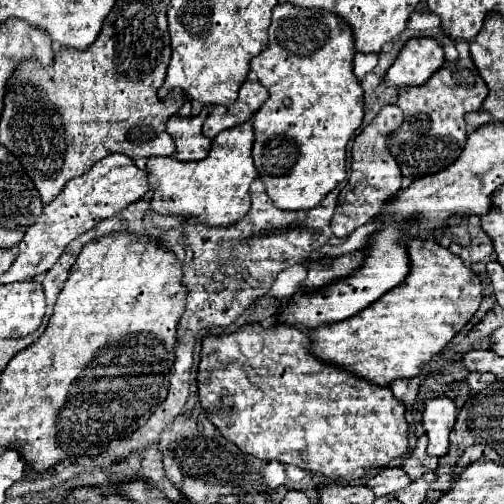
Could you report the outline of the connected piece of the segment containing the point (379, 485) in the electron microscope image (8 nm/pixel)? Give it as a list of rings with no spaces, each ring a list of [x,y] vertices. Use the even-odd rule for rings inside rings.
[[[383,468],[379,470],[379,474],[375,474],[373,478],[367,480],[367,486],[373,490],[373,494],[385,496],[385,494],[395,494],[403,488],[407,488],[411,484],[409,476],[405,476],[405,472],[401,472],[401,468]]]

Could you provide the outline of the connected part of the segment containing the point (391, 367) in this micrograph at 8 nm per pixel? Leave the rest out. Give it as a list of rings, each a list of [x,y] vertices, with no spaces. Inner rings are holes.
[[[411,238],[405,242],[407,254],[409,254],[409,274],[407,278],[395,286],[391,292],[383,294],[375,304],[367,306],[359,314],[335,322],[335,324],[323,324],[313,330],[309,330],[311,338],[311,354],[325,364],[335,364],[337,368],[345,368],[347,372],[353,372],[355,376],[361,376],[365,380],[373,380],[373,384],[389,386],[393,380],[399,378],[413,378],[419,374],[419,370],[445,348],[447,342],[455,338],[455,334],[473,318],[477,312],[483,290],[479,276],[463,264],[459,256],[437,244],[433,238]]]

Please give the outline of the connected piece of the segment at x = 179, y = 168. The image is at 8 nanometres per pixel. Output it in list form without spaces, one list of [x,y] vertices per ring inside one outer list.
[[[247,120],[219,132],[207,158],[199,162],[179,162],[173,156],[147,158],[149,182],[153,186],[153,208],[157,208],[157,212],[185,212],[185,216],[213,226],[239,222],[251,208],[249,186],[257,178],[251,158],[253,140],[253,126]]]

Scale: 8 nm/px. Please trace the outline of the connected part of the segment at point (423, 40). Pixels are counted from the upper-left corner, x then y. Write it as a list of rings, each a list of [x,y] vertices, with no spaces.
[[[427,36],[411,38],[385,74],[387,86],[419,86],[445,62],[443,46]]]

